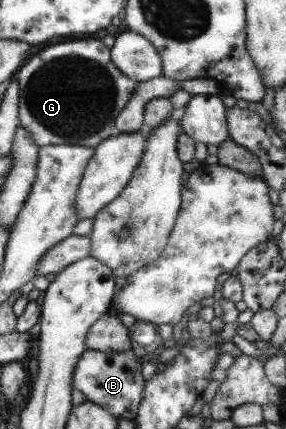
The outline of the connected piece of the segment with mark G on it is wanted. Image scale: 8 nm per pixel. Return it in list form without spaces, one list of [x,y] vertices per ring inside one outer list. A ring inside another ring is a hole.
[[[74,39],[49,45],[32,56],[17,74],[21,85],[20,117],[22,126],[30,130],[32,138],[41,147],[49,145],[98,146],[117,135],[117,117],[135,93],[137,82],[127,78],[112,57],[112,49],[103,40]]]

